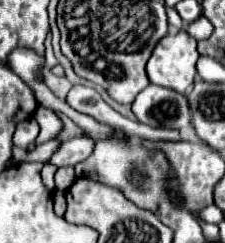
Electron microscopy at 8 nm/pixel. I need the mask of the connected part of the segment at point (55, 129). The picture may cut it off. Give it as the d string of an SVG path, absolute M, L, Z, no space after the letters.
M40 106L40 108L36 110L34 118L36 118L36 122L40 124L40 134L38 134L38 138L36 138L36 144L44 144L46 140L56 138L56 136L62 132L62 128L64 128L60 116L58 116L56 112L48 110L48 108L42 108L42 106Z

